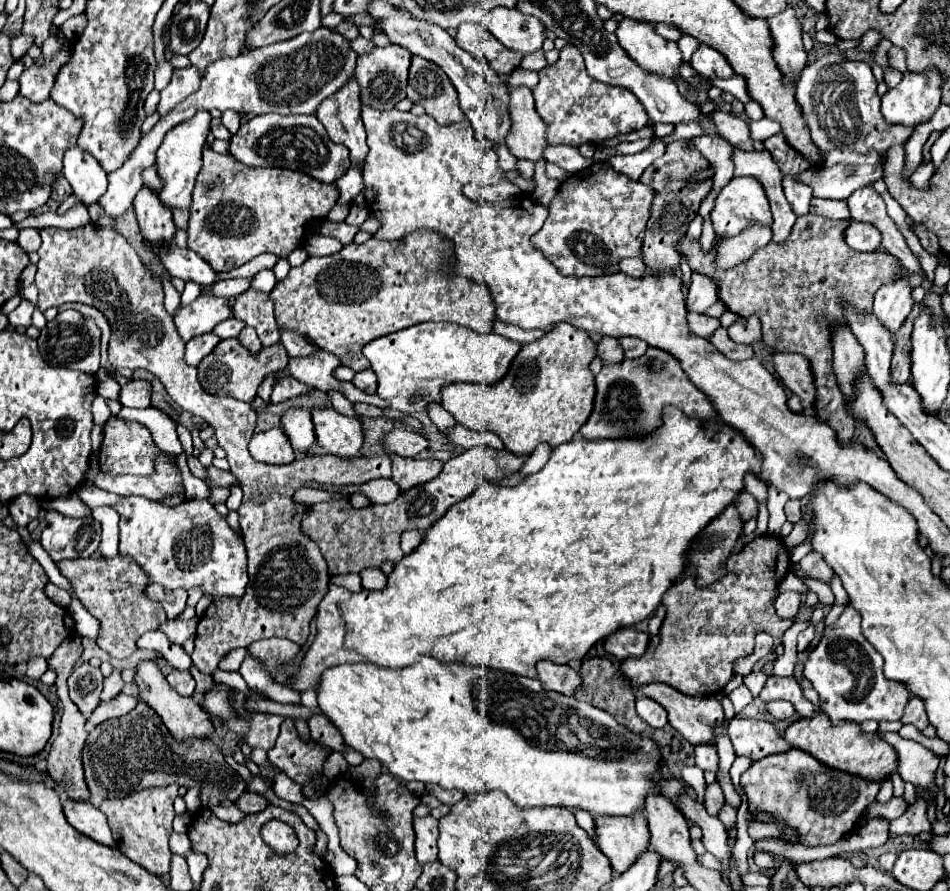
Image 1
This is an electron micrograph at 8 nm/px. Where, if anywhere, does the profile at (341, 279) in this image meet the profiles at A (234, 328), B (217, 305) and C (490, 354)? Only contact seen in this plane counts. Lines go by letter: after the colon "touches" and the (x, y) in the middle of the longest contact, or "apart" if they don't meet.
A: apart
B: apart
C: touches (416, 324)

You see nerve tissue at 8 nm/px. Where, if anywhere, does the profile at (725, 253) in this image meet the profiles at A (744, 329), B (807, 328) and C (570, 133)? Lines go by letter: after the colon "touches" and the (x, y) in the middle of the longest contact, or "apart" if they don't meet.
A: apart
B: touches (740, 262)
C: apart

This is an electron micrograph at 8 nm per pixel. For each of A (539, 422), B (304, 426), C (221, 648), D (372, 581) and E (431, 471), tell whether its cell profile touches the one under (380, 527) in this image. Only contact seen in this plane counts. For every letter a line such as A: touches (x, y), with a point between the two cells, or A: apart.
A: touches (515, 452)
B: apart
C: touches (315, 542)
D: touches (368, 567)
E: touches (424, 482)

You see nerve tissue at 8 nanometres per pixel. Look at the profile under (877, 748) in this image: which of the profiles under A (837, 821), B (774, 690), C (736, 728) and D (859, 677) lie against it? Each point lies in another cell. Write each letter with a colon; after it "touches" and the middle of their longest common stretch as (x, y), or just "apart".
A: touches (832, 766)
B: touches (810, 715)
C: touches (786, 741)
D: touches (840, 720)

